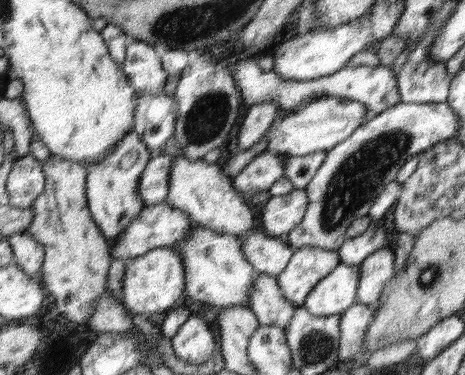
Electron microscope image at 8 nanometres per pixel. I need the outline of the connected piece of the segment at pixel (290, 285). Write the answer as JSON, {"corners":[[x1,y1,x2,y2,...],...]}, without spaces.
{"corners":[[314,246,294,250,285,269,276,276,283,295,295,306,306,305,307,297,340,263,337,251]]}

